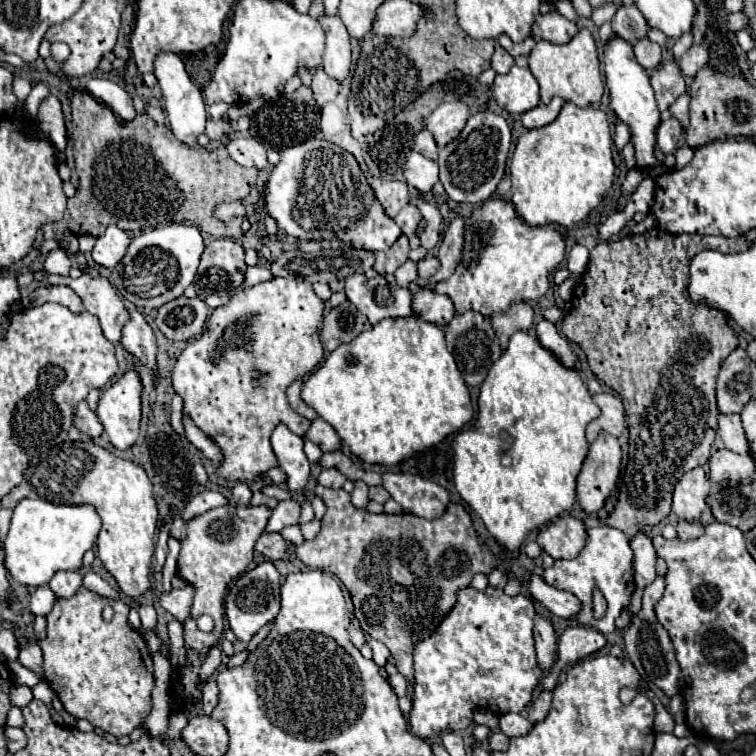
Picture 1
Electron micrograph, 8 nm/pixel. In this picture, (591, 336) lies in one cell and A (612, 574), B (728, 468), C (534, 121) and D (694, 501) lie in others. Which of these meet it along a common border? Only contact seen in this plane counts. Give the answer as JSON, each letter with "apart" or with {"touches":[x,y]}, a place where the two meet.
{"A":{"touches":[618,529]},"B":{"touches":[709,456]},"C":"apart","D":{"touches":[677,481]}}

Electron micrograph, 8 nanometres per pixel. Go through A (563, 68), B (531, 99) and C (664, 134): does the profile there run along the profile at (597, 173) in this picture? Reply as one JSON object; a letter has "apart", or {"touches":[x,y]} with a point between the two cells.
{"A":{"touches":[579,105]},"B":"apart","C":"apart"}

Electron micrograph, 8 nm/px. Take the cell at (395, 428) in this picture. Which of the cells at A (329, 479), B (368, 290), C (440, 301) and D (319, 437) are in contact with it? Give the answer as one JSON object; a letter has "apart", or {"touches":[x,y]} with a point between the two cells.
{"A":"apart","B":{"touches":[392,317]},"C":{"touches":[427,321]},"D":{"touches":[333,428]}}

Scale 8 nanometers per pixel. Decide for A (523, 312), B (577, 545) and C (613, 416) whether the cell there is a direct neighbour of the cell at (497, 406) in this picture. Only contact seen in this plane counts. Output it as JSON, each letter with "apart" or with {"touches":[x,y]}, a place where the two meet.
{"A":{"touches":[514,333]},"B":{"touches":[553,520]},"C":{"touches":[592,420]}}

